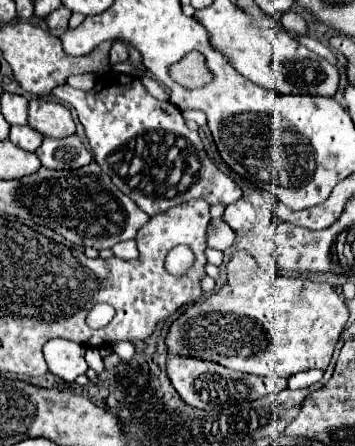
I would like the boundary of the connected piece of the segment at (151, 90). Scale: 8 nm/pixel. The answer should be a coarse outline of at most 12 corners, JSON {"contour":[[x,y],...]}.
{"contour":[[147,77],[140,78],[150,95],[160,101],[169,100],[163,87]]}

